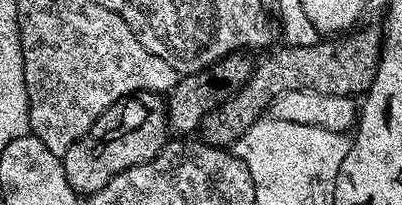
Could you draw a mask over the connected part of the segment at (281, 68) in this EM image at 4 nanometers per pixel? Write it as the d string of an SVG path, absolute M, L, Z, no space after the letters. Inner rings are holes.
M358 33L337 45L337 40L322 39L312 45L287 44L278 49L274 57L258 61L249 80L233 97L204 115L200 126L200 140L204 145L233 146L269 110L271 103L288 91L316 91L348 97L365 94L378 71L384 48L383 42L374 33Z

